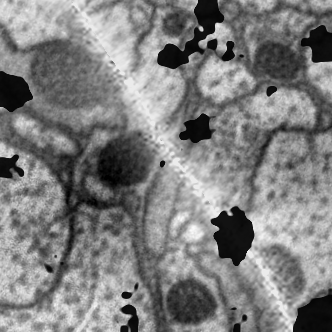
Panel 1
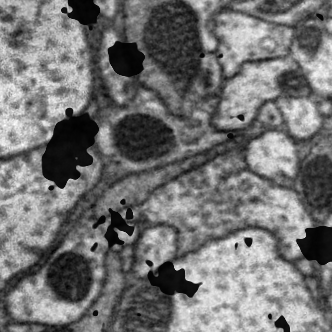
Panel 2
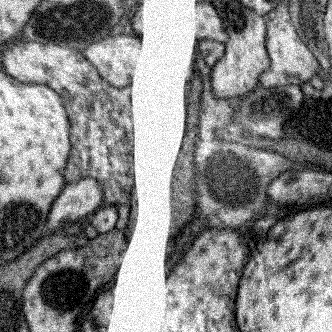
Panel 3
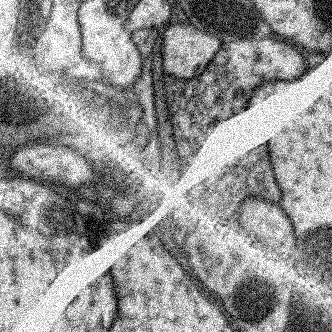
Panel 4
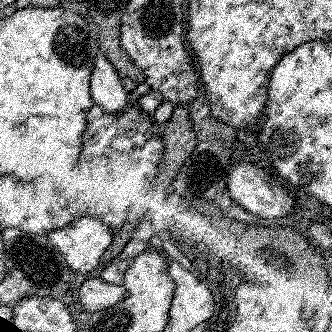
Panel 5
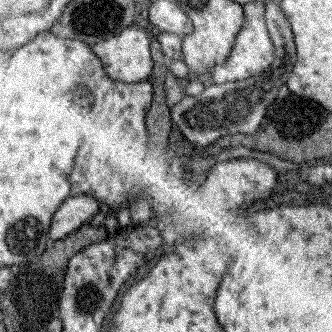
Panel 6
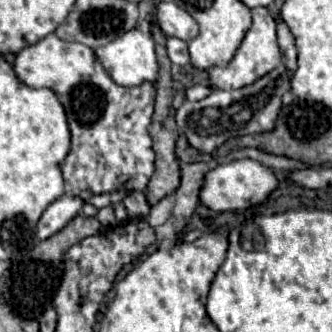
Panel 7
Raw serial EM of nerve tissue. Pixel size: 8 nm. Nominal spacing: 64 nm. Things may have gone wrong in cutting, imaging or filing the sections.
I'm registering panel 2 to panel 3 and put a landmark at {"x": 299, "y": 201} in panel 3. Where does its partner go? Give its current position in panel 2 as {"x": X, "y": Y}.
{"x": 105, "y": 83}

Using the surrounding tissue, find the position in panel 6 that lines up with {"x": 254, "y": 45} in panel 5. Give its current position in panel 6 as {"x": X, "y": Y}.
{"x": 188, "y": 318}

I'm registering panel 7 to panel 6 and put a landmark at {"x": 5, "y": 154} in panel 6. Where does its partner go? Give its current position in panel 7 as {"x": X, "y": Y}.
{"x": 0, "y": 150}

